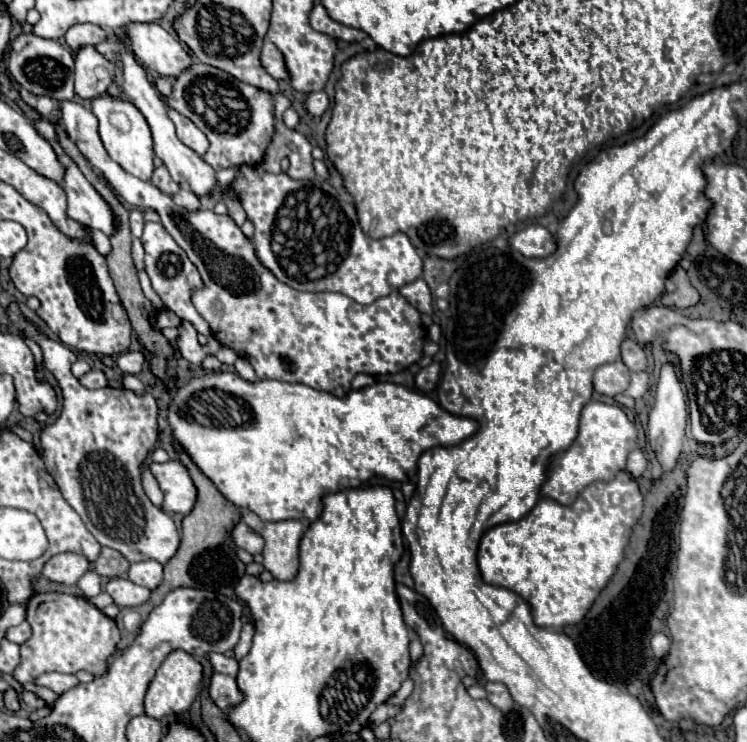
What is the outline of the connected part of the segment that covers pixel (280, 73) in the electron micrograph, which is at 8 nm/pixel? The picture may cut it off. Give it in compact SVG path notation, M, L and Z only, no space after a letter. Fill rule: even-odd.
M264 41L262 47L262 65L264 69L274 77L274 79L288 79L288 69L286 69L286 61L284 55L278 51L278 47L270 41Z

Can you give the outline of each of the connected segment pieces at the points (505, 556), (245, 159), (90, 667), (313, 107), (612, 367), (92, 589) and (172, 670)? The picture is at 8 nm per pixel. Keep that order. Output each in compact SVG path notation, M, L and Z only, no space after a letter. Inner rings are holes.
M622 471L616 479L608 483L588 485L570 507L562 507L552 499L540 499L538 505L520 521L502 523L488 529L480 539L478 567L486 583L498 585L518 593L532 609L534 623L538 627L564 627L580 623L614 575L618 563L624 557L624 547L628 545L632 527L642 515L642 495L628 471Z
M194 61L172 83L172 93L166 97L168 107L188 117L210 141L202 159L216 171L240 165L260 165L266 147L274 135L274 103L268 91L230 79L232 75ZM216 105L216 107L212 107Z
M38 593L30 597L26 613L34 633L20 647L22 661L12 673L18 683L34 683L48 671L76 673L84 669L92 675L104 675L108 671L108 657L116 653L120 631L112 619L108 619L86 599L66 593Z
M316 91L310 93L306 99L306 109L310 111L310 115L322 115L328 109L328 95L324 91Z
M622 361L602 365L594 373L594 391L606 397L624 393L628 383L630 383L630 371Z
M86 571L79 579L77 586L83 593L83 596L86 599L90 599L101 592L100 576L94 571Z
M172 651L166 657L166 661L160 665L160 669L156 671L154 679L150 681L150 687L144 699L146 715L154 719L162 719L168 715L178 715L178 713L188 711L188 707L194 703L198 695L200 681L202 681L202 665L184 651Z

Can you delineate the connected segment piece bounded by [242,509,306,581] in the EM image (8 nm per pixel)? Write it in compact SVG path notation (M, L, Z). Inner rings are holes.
M242 509L242 521L260 533L266 541L262 551L262 565L276 579L292 581L298 573L298 543L306 531L306 525L296 519L268 523L248 509Z

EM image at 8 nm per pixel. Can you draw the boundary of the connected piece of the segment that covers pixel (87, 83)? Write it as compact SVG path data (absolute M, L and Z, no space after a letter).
M86 45L86 47L78 49L78 53L76 53L76 85L74 85L74 91L78 97L90 101L96 95L104 95L108 85L114 81L114 75L116 75L116 63L108 61L102 53L98 53L94 45Z

